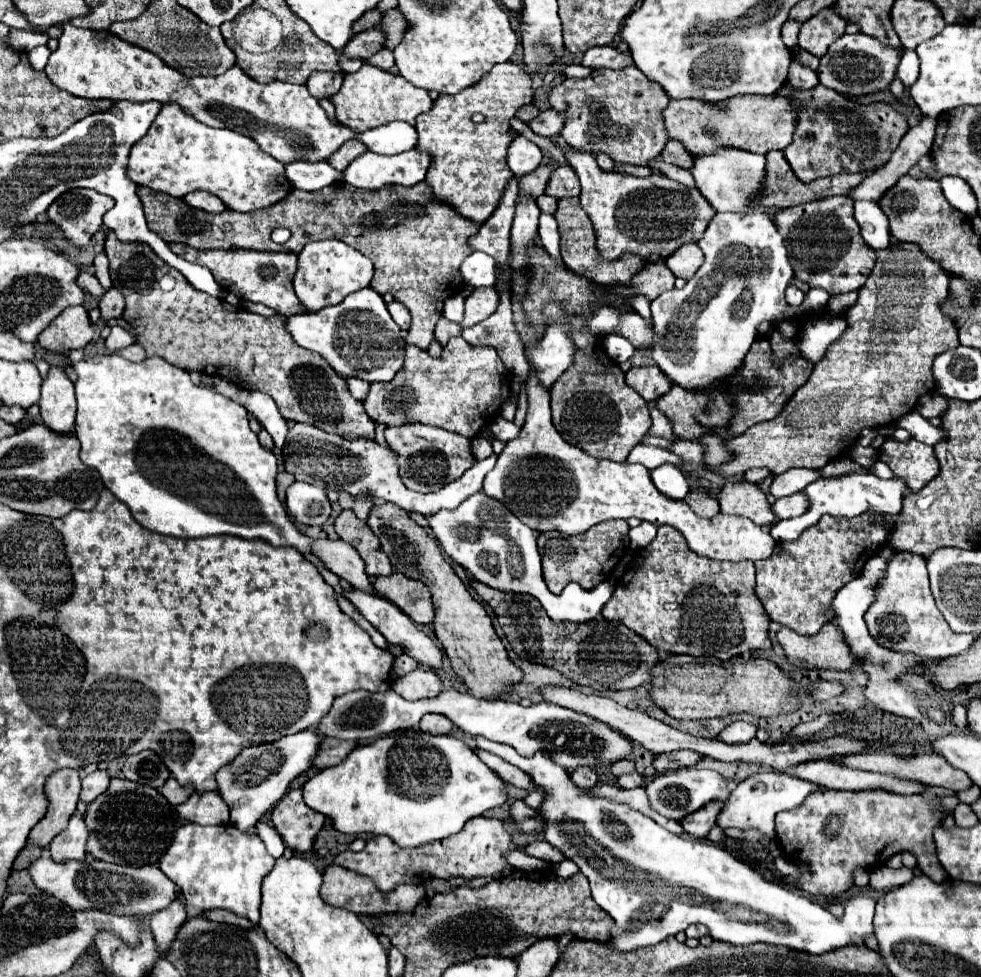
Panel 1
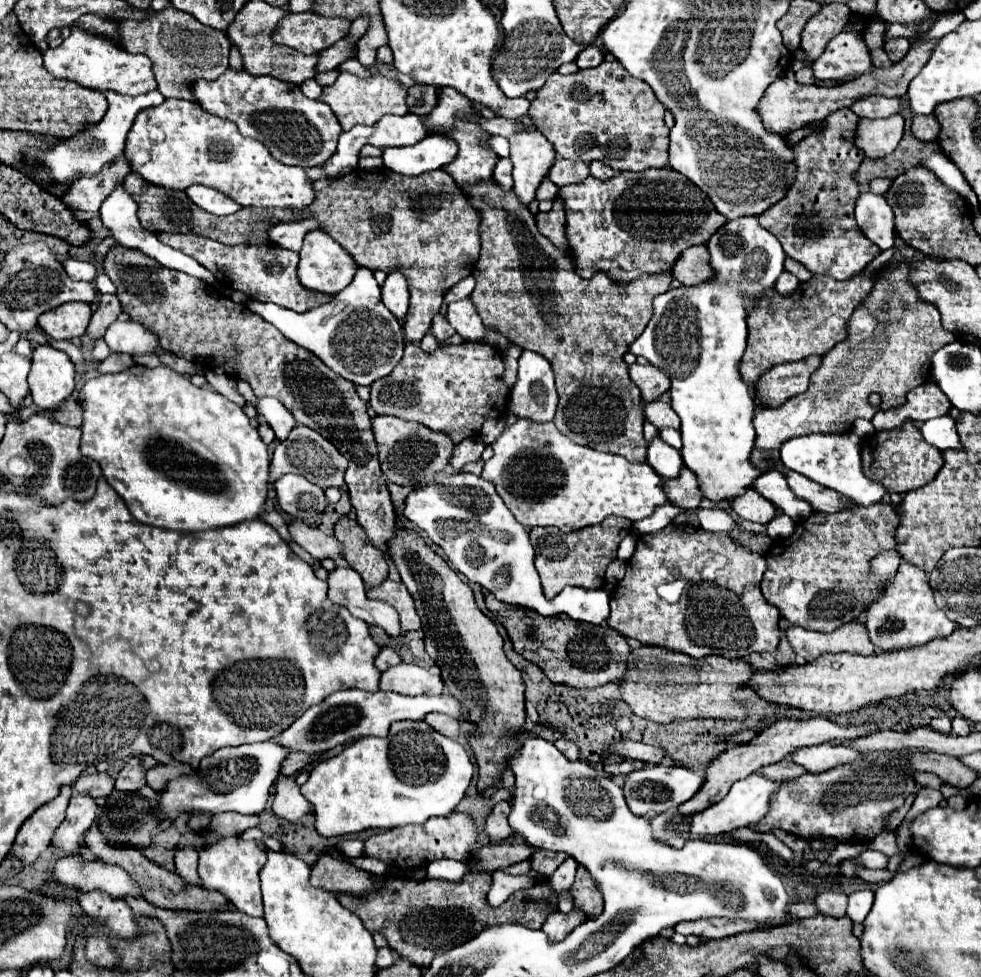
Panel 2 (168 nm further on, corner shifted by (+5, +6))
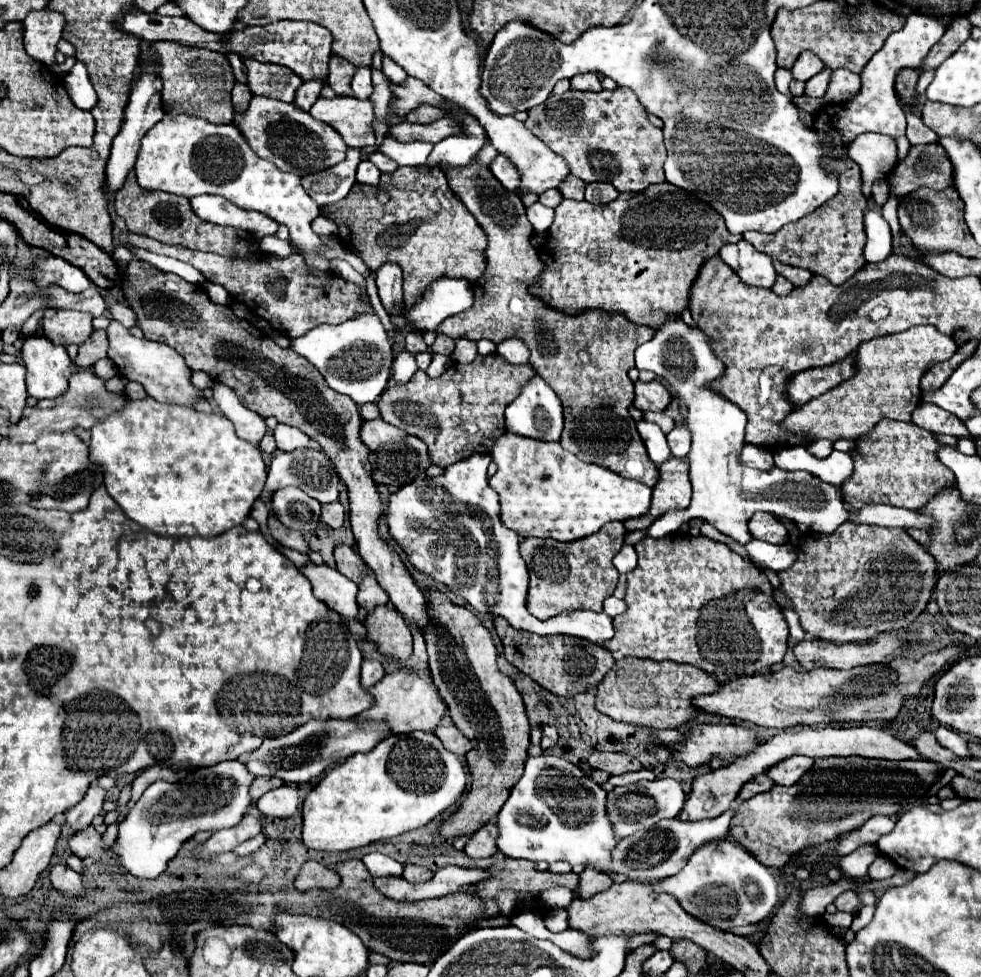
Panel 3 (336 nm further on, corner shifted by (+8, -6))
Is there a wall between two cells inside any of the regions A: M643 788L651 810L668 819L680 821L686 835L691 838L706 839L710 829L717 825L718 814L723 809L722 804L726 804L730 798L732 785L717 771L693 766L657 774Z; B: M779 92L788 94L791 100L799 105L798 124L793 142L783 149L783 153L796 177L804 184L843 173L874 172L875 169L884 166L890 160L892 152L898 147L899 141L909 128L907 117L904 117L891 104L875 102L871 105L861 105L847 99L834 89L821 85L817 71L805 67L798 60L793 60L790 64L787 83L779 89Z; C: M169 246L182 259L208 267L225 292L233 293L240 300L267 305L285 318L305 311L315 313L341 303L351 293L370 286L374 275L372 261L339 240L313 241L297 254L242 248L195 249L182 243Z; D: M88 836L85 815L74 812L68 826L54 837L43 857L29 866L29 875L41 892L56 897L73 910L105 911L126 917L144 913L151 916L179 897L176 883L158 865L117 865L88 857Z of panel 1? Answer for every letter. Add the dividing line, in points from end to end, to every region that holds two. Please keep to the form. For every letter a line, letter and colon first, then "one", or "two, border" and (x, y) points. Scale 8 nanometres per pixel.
A: two, border (722, 803), (718, 800), (710, 801), (687, 814), (680, 821)
B: two, border (819, 82), (816, 86), (807, 89), (795, 88), (787, 83)
C: two, border (297, 254), (297, 265), (292, 276), (292, 287), (297, 299), (306, 310)
D: two, border (47, 852), (56, 861), (65, 861), (67, 859), (80, 860), (87, 857)

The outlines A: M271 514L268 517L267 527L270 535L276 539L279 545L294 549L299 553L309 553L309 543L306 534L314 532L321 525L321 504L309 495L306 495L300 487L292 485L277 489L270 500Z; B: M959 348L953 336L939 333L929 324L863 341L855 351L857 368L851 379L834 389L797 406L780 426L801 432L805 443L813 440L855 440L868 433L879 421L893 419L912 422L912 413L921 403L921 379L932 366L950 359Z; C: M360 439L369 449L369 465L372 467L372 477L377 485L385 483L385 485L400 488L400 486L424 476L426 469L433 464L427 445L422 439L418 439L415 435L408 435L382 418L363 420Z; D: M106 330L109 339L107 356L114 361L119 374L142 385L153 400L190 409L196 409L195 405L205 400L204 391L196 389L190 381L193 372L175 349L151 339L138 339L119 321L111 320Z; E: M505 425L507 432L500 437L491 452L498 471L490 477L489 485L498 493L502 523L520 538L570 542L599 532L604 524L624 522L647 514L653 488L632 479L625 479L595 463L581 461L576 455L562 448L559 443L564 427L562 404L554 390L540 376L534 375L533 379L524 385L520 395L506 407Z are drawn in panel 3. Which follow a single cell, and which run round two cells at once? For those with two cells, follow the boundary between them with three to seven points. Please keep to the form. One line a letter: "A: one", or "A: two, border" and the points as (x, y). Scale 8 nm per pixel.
A: two, border (271, 513), (286, 526), (296, 529), (305, 535)
B: one
C: one
D: one
E: two, border (507, 432), (511, 431), (530, 438), (558, 442)

